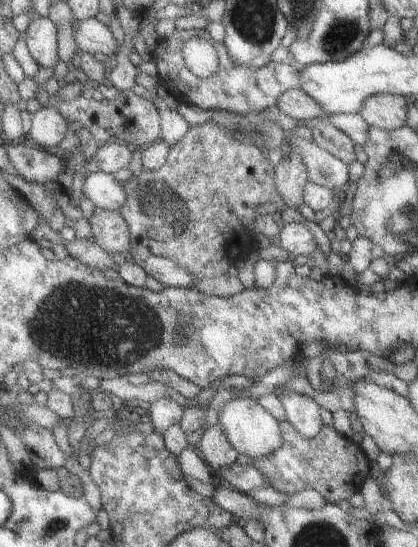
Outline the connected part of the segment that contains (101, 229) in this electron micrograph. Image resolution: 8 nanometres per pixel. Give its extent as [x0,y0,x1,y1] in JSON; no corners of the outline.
[91,208,132,255]

